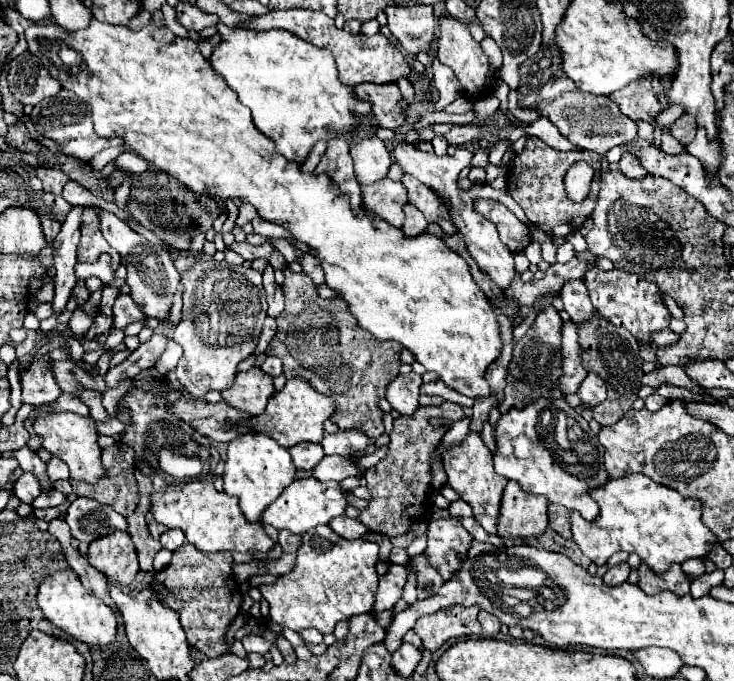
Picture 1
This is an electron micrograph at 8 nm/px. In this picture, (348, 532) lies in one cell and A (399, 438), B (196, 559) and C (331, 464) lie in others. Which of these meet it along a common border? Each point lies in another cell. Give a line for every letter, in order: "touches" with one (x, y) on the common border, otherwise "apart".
A: touches (364, 524)
B: apart
C: apart

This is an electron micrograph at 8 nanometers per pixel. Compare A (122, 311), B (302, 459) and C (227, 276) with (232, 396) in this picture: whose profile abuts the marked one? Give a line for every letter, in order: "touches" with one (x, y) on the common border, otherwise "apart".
A: apart
B: apart
C: touches (230, 384)

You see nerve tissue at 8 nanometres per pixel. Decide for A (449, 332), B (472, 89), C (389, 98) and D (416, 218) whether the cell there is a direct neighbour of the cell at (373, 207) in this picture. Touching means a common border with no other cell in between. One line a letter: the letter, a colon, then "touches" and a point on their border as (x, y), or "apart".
A: touches (381, 218)
B: apart
C: apart
D: touches (403, 214)

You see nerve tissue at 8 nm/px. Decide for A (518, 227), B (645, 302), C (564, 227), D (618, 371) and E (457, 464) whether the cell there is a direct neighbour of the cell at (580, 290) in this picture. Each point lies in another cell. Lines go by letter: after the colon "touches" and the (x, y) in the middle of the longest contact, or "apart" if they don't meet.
A: apart
B: touches (588, 294)
C: apart
D: touches (585, 319)
E: apart

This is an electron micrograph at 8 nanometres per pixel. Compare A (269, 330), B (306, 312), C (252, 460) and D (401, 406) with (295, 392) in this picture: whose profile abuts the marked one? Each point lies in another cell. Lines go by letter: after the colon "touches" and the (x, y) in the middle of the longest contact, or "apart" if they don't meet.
A: apart
B: touches (317, 392)
C: touches (270, 437)
D: apart

